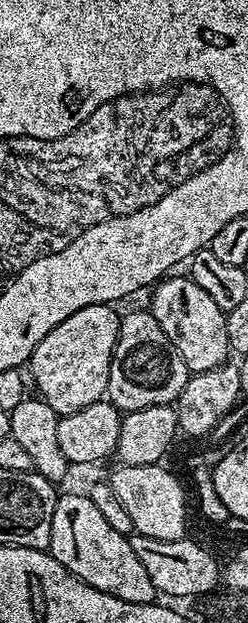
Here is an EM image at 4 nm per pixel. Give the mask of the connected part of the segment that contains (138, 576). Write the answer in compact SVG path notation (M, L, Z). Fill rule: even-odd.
M59 494L58 504L52 513L48 550L52 558L67 567L76 579L83 579L88 585L112 597L120 597L120 601L155 602L156 592L152 577L148 577L144 565L140 565L136 553L132 553L129 538L108 525L108 520L100 513L100 509L92 505L89 494Z

